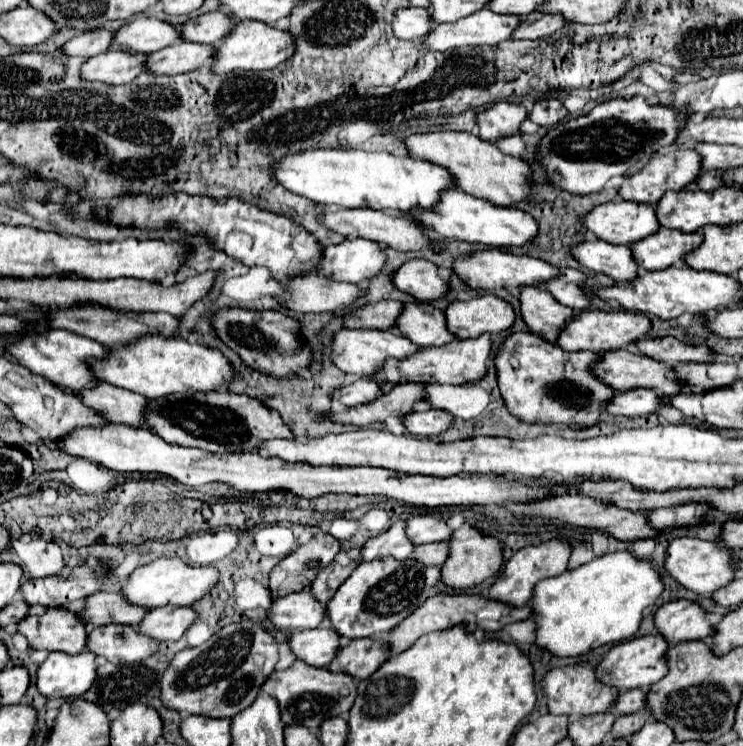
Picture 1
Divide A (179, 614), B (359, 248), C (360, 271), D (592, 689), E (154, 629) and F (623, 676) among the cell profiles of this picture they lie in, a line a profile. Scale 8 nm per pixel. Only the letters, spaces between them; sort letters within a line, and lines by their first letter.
A E
B C
D
F

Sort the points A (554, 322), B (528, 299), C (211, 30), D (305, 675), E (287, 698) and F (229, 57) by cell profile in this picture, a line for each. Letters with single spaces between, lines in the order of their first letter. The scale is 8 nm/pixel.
A B
C
D E
F

